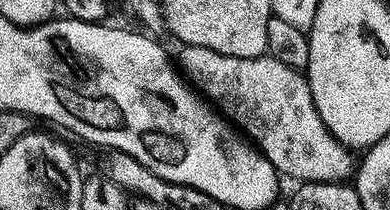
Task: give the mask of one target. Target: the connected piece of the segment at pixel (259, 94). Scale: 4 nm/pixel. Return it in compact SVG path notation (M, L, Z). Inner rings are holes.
M184 46L183 52L180 53L179 59L177 55L177 66L185 76L188 83L202 98L206 99L211 104L212 108L217 109L220 116L226 117L254 146L258 147L262 151L263 156L271 162L272 165L278 169L280 176L286 177L287 175L291 179L299 179L300 184L305 183L347 183L348 180L356 174L357 171L357 159L354 154L348 148L343 147L337 142L329 133L327 126L321 117L317 113L315 108L315 102L313 101L313 93L311 92L311 84L307 81L307 76L302 71L294 71L289 69L289 65L281 65L281 61L270 57L264 57L261 59L242 59L241 57L225 57L221 53L217 53L213 49L205 49L204 47L189 47Z

